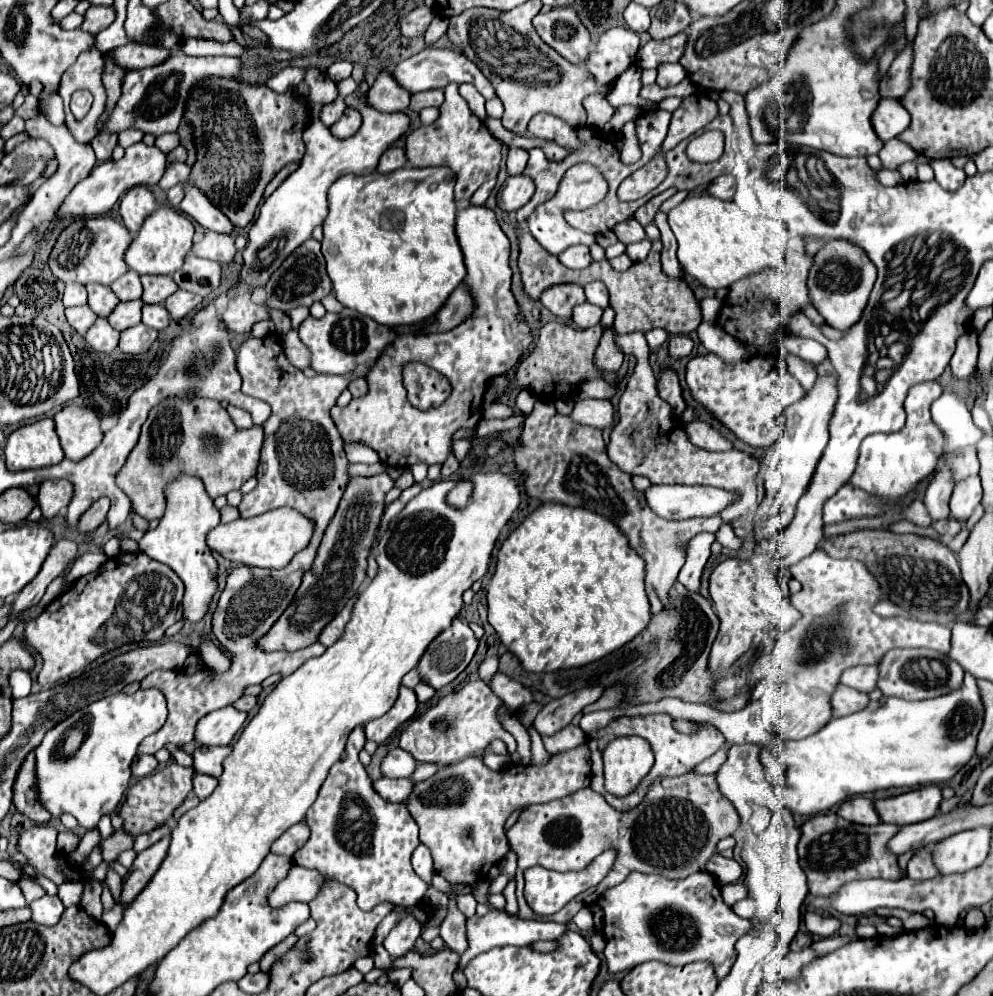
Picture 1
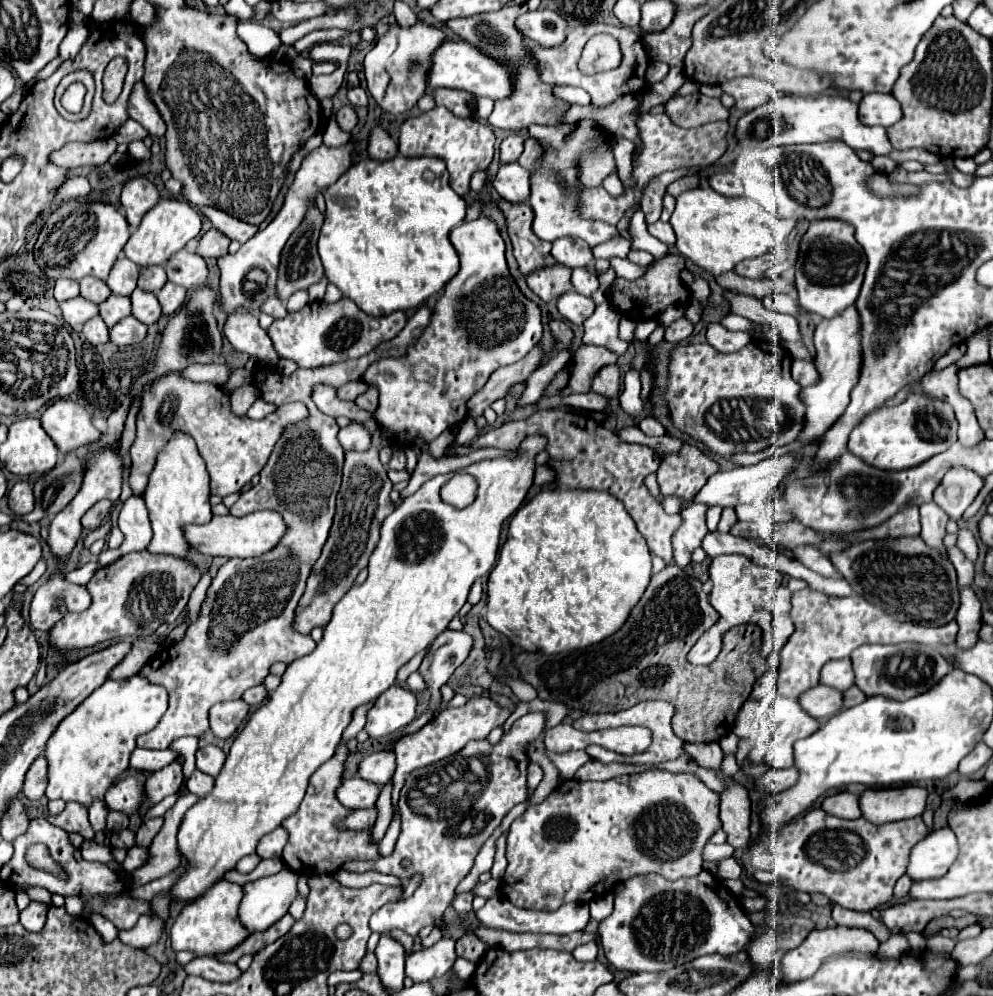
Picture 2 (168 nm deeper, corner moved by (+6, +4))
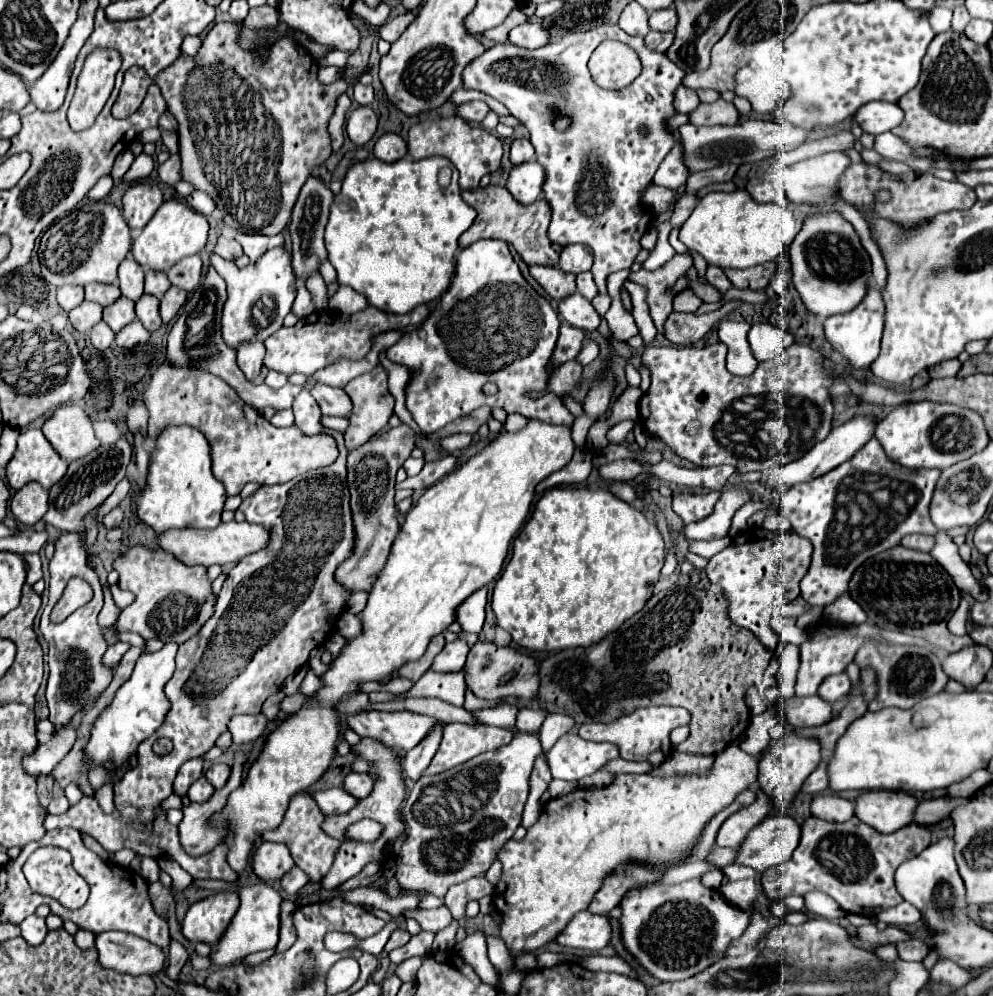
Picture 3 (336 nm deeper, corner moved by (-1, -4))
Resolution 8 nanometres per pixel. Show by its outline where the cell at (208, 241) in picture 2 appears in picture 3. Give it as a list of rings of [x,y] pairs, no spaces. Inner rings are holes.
[[[219,236],[217,246],[215,246],[215,252],[217,252],[221,258],[225,258],[225,260],[237,260],[237,258],[243,254],[243,248],[241,248],[241,244],[239,244],[235,238]]]

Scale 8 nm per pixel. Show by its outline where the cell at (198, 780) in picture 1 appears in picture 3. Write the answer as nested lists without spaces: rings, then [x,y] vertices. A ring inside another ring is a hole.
[[[201,776],[201,778],[195,780],[195,782],[191,784],[191,788],[187,790],[187,798],[189,798],[191,802],[205,802],[205,800],[211,798],[213,792],[215,792],[215,788],[207,782],[205,776]]]

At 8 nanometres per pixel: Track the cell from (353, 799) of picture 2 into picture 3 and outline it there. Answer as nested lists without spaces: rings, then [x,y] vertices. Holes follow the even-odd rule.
[[[341,788],[317,790],[317,792],[311,792],[311,798],[317,802],[319,810],[321,810],[325,816],[349,812],[349,808],[353,808],[353,804],[357,804],[357,800],[353,800],[353,796],[349,796],[349,794],[347,794],[345,790],[341,790]]]

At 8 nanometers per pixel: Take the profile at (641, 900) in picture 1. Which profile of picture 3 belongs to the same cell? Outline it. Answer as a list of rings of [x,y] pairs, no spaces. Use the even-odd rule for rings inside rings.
[[[699,878],[679,884],[653,884],[629,890],[621,900],[621,934],[627,950],[659,980],[685,980],[723,958],[729,942],[739,938],[751,914],[731,908],[717,890],[705,888]]]

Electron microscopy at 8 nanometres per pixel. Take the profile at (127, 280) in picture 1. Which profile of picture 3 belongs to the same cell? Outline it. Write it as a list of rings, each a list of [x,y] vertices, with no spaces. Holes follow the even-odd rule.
[[[127,256],[121,264],[119,264],[119,288],[121,294],[129,300],[139,300],[143,294],[143,268],[131,258]]]

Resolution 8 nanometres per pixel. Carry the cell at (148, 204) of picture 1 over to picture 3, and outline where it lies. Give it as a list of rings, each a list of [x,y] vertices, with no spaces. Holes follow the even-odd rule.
[[[133,184],[123,194],[123,216],[131,230],[141,230],[163,204],[163,194],[151,184]]]

